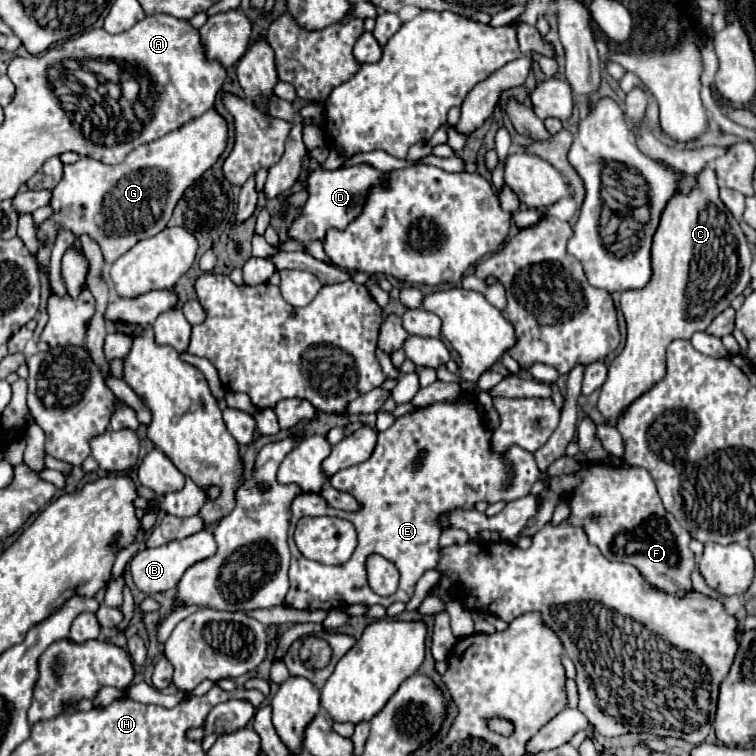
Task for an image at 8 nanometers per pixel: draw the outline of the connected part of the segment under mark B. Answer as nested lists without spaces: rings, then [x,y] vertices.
[[[202,529],[186,539],[180,539],[180,541],[172,541],[172,543],[166,543],[162,547],[156,547],[156,549],[150,549],[146,547],[144,551],[138,551],[128,567],[130,567],[130,573],[132,573],[132,579],[136,583],[136,587],[140,591],[144,591],[146,595],[154,595],[154,593],[160,593],[160,591],[168,591],[168,589],[174,589],[182,577],[182,573],[192,567],[194,563],[198,561],[204,561],[206,557],[212,557],[216,553],[216,541],[212,537],[212,531],[208,529]]]

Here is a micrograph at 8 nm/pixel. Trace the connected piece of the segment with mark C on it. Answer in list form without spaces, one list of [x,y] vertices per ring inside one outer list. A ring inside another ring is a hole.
[[[710,167],[700,171],[698,185],[688,195],[674,195],[662,213],[660,227],[652,243],[652,269],[654,275],[644,289],[624,291],[620,297],[620,309],[626,319],[626,345],[622,353],[608,365],[608,377],[600,387],[598,411],[606,423],[616,427],[616,419],[624,415],[628,403],[634,403],[640,395],[652,389],[666,375],[666,347],[674,339],[690,339],[696,331],[704,331],[712,319],[722,313],[730,301],[740,295],[750,283],[752,251],[738,221],[724,207],[718,197],[716,175]]]

